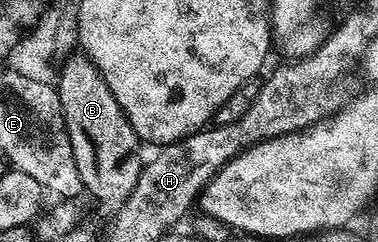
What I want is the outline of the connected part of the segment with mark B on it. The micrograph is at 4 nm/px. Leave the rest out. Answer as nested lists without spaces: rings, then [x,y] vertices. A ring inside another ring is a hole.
[[[75,51],[60,64],[55,86],[84,190],[100,204],[103,212],[113,215],[139,185],[143,161],[131,156],[139,147],[136,132],[104,77],[85,53]]]

